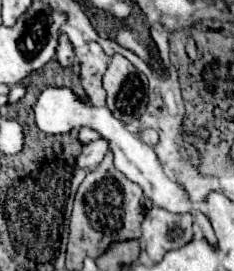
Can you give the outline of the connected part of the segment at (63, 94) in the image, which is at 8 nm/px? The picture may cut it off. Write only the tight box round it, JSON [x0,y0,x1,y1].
[35,86,217,246]

